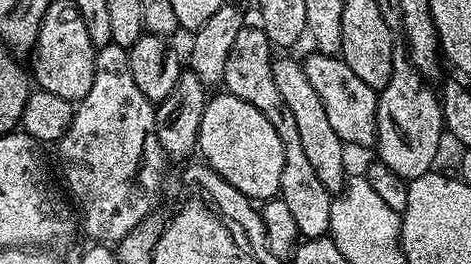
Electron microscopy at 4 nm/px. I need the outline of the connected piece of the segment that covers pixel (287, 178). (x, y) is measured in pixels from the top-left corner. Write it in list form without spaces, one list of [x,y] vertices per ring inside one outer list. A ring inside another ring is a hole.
[[[245,24],[233,39],[233,48],[229,48],[229,60],[225,60],[222,85],[226,93],[245,100],[245,104],[253,104],[253,108],[257,108],[257,112],[261,112],[265,120],[273,124],[277,136],[281,136],[281,144],[285,148],[285,168],[281,168],[281,188],[278,197],[285,200],[304,239],[321,238],[330,228],[330,206],[333,195],[325,188],[325,184],[321,184],[321,180],[317,180],[309,159],[301,149],[301,136],[297,136],[297,124],[293,120],[293,112],[285,108],[285,100],[281,100],[281,91],[273,81],[272,61],[273,47],[262,25]]]

